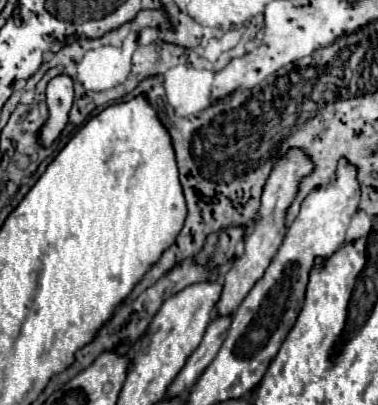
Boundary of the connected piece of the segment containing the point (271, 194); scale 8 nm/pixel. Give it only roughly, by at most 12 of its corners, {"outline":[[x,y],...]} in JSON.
{"outline":[[288,150],[266,182],[262,220],[224,276],[216,316],[232,316],[284,238],[284,212],[312,162]]}

